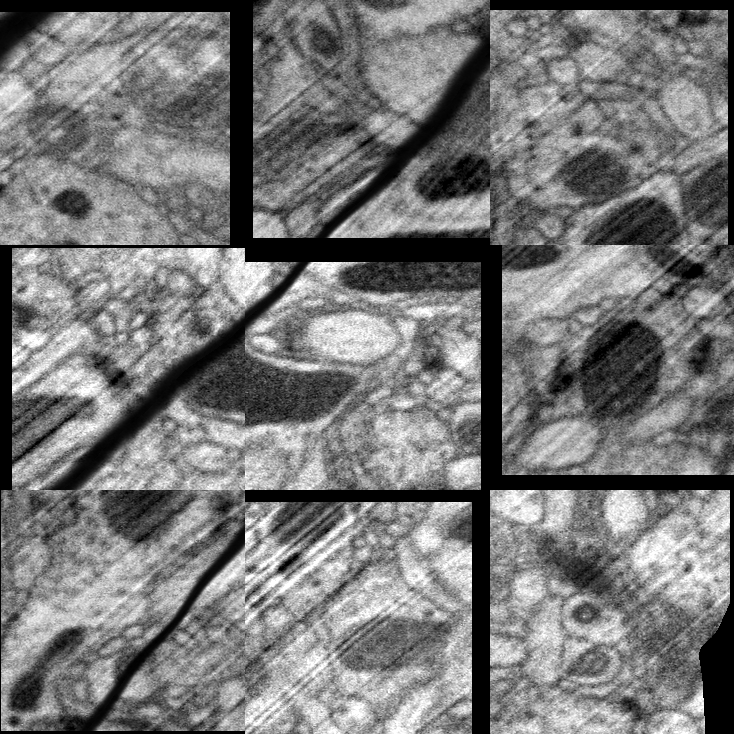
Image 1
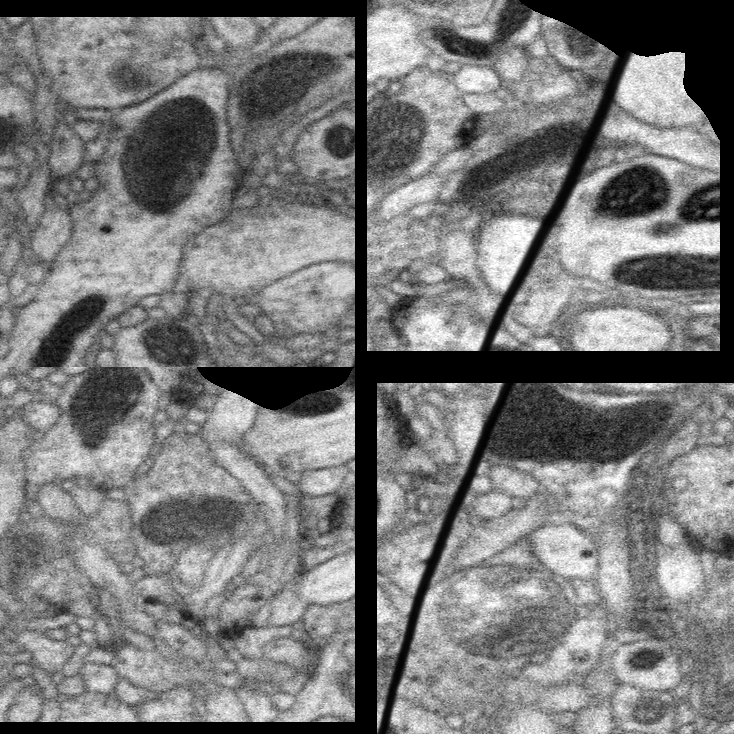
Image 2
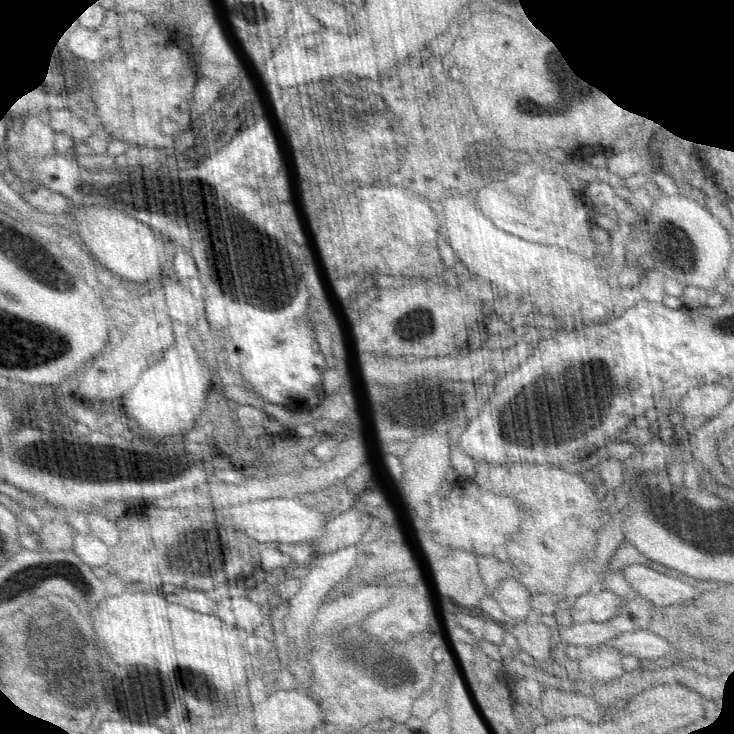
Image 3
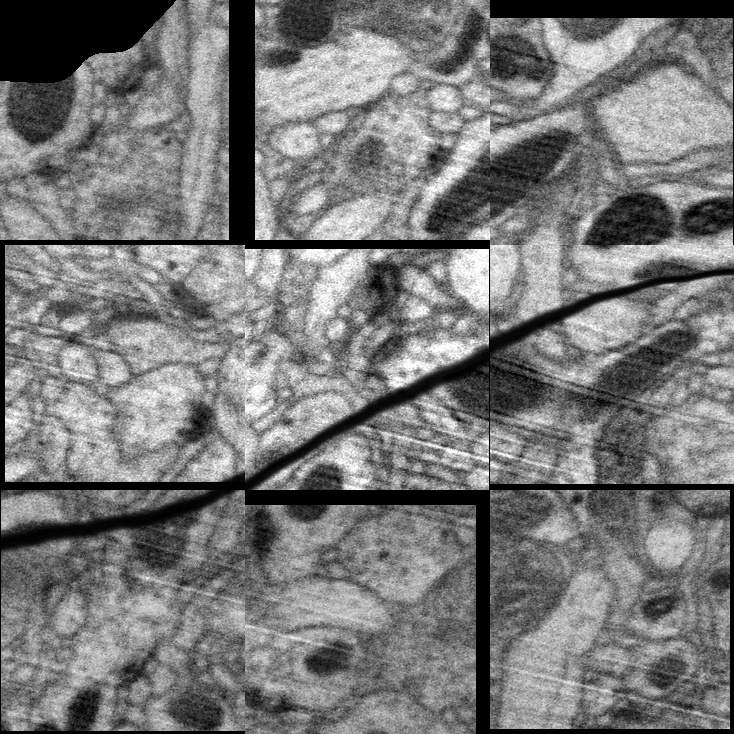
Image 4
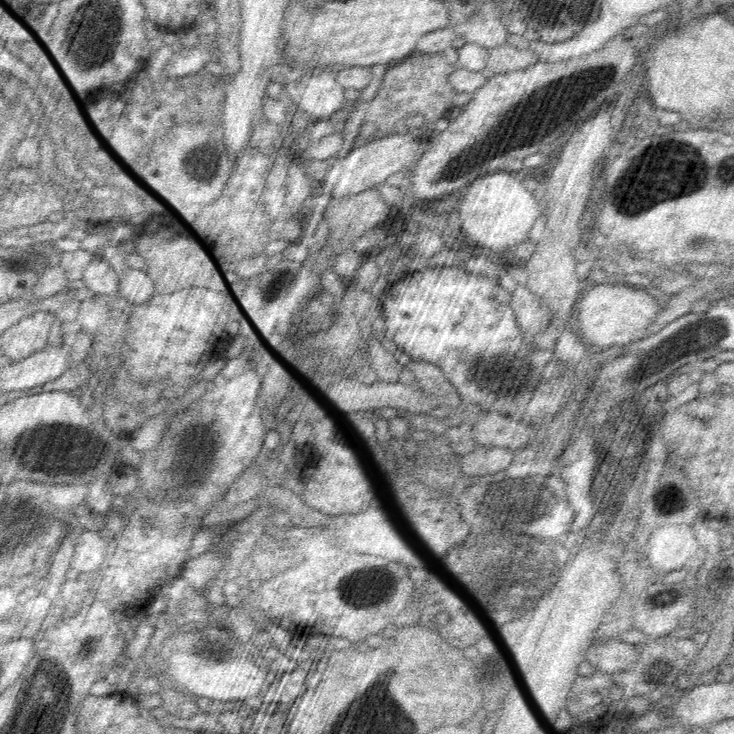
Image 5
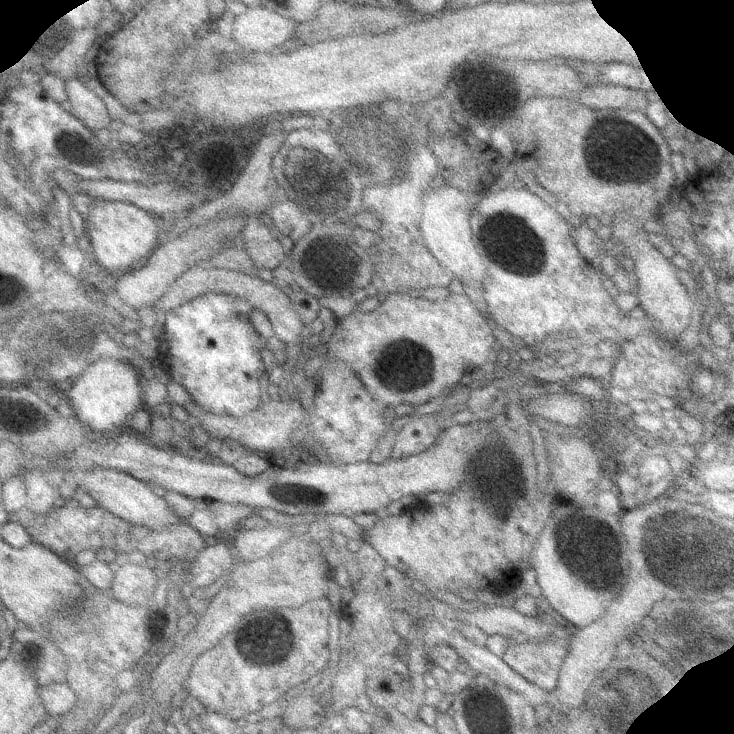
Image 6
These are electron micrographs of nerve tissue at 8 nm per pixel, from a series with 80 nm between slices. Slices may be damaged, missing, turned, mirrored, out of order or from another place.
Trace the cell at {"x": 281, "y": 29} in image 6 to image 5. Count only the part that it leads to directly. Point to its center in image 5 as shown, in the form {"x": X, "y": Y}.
{"x": 671, "y": 548}

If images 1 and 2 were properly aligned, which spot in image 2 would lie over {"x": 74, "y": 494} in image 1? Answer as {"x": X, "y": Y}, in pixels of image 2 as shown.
{"x": 94, "y": 159}

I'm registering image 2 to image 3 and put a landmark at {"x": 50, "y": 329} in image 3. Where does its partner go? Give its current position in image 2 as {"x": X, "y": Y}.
{"x": 612, "y": 226}

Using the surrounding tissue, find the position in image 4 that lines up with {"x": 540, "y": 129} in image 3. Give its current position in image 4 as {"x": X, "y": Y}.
{"x": 357, "y": 728}

